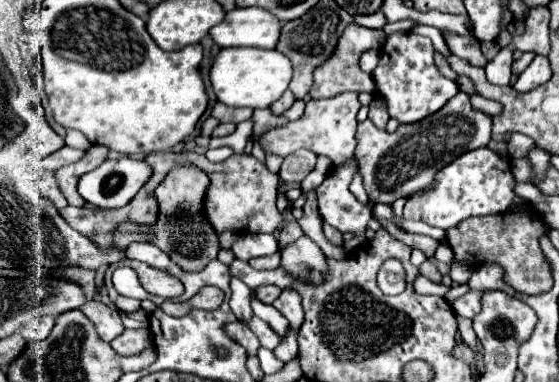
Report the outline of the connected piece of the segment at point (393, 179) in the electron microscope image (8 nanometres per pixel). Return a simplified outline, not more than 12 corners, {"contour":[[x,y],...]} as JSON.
{"contour":[[465,92],[435,116],[357,125],[371,202],[429,188],[457,156],[487,146],[491,116]]}

